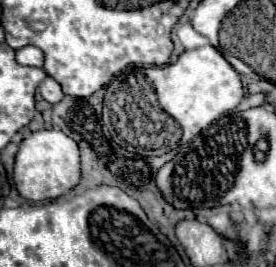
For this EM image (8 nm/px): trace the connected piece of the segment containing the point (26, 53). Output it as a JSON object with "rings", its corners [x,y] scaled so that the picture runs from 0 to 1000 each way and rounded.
{"rings":[[[80,176],[58,191],[58,228],[72,243],[116,243],[116,251],[152,251],[159,243],[159,199],[138,176]]]}

